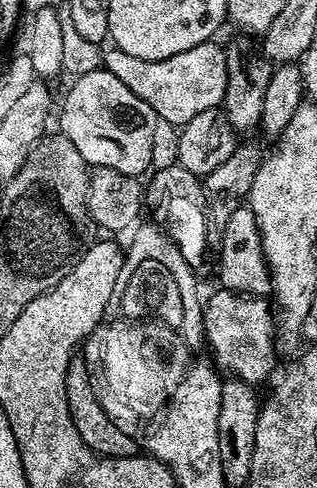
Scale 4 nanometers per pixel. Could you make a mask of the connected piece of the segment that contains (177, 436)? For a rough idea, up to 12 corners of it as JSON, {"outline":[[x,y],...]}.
{"outline":[[198,362],[144,434],[147,455],[210,472],[223,375]]}

